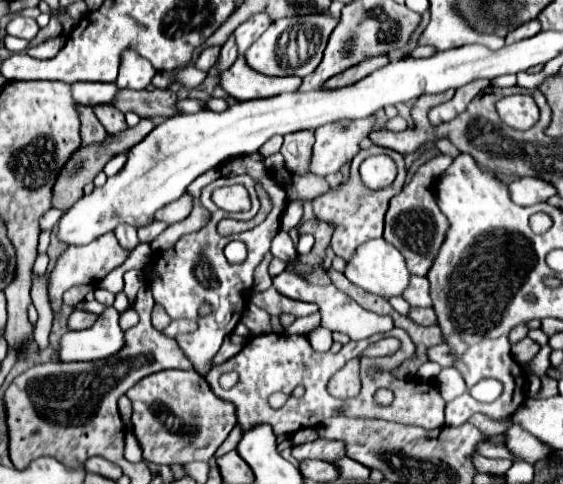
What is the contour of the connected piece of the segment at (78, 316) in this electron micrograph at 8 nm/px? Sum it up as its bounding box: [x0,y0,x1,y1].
[69,311,97,331]

